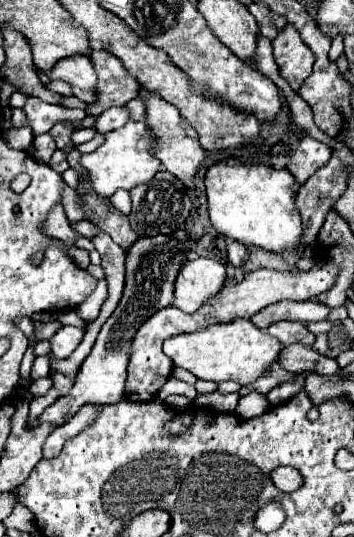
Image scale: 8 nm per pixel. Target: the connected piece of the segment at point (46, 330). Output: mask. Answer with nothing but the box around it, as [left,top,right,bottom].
[29,321,61,345]

